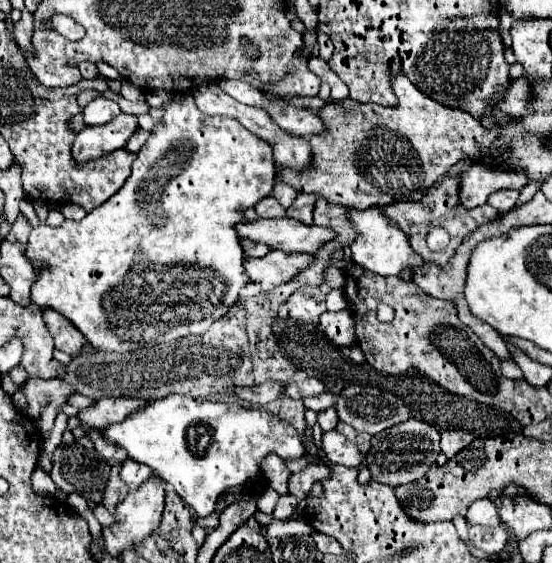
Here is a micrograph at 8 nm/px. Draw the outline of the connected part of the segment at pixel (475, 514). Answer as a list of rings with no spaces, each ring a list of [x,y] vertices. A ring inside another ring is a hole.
[[[486,498],[476,500],[476,502],[468,508],[466,522],[472,526],[496,526],[496,524],[500,522],[500,518],[498,518],[498,508],[496,508],[490,500],[486,500]]]

